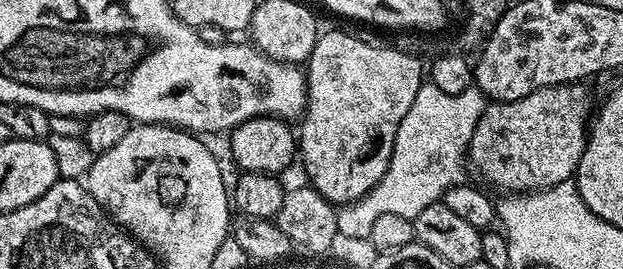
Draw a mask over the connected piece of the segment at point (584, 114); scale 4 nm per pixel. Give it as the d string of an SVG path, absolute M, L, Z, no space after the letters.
M583 83L554 85L533 91L525 99L486 106L473 131L466 160L495 189L507 195L533 193L572 180L587 146L593 101Z

